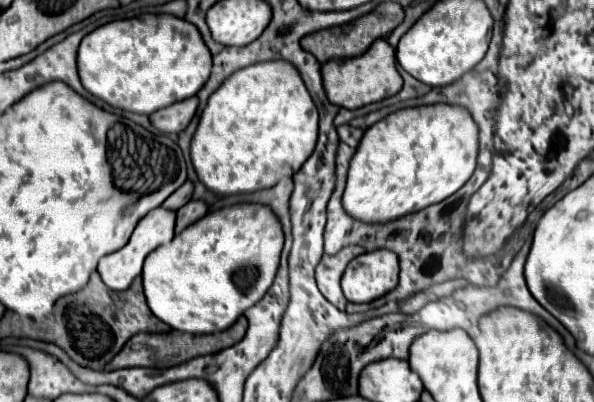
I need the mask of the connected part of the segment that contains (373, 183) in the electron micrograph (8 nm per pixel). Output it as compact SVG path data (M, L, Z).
M426 105L400 109L366 129L348 169L344 211L364 223L388 223L456 193L474 173L478 127L464 107Z

